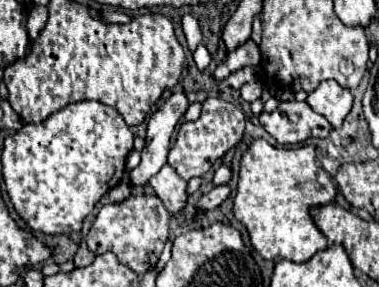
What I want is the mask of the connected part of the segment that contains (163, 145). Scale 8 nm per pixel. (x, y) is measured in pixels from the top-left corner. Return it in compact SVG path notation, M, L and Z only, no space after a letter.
M177 91L165 101L161 109L157 109L157 113L149 117L145 149L141 151L141 163L129 171L131 187L143 187L145 183L149 183L149 179L167 163L173 129L181 115L187 111L187 107L189 101L185 93Z

